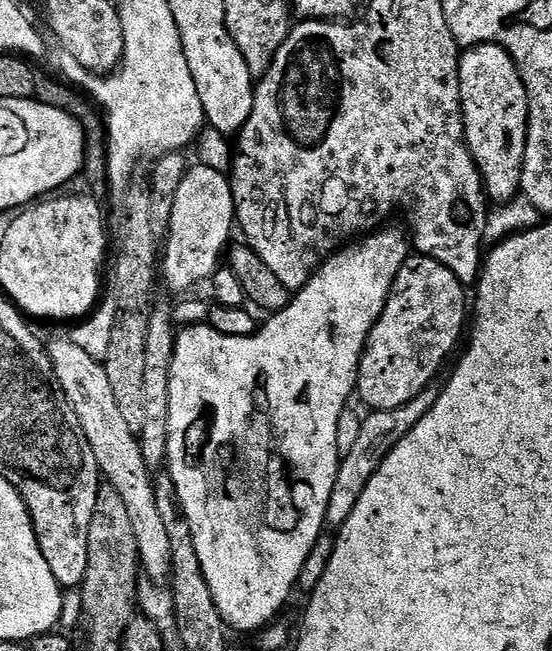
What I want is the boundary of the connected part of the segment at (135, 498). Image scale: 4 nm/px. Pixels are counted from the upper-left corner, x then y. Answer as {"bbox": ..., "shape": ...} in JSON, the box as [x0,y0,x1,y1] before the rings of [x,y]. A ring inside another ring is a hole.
{"bbox":[47,338,172,585],"shape":[[[69,338],[49,343],[47,350],[52,369],[58,378],[58,386],[62,386],[66,402],[70,402],[74,414],[78,414],[82,434],[86,434],[86,442],[90,442],[90,450],[94,450],[101,477],[121,495],[126,511],[130,513],[134,538],[138,538],[143,575],[156,584],[167,585],[172,579],[170,537],[158,511],[158,498],[154,498],[154,476],[143,458],[137,433],[126,426],[124,415],[121,415],[121,408],[114,398],[114,390],[103,363],[91,357]]]}

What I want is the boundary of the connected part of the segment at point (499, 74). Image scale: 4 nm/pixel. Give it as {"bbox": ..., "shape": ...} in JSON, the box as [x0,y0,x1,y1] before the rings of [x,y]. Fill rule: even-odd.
{"bbox":[460,44,528,205],"shape":[[[475,44],[460,58],[460,109],[464,115],[464,140],[484,179],[484,190],[489,201],[505,205],[520,192],[522,166],[528,137],[528,95],[518,74],[518,66],[510,54],[497,44]]]}

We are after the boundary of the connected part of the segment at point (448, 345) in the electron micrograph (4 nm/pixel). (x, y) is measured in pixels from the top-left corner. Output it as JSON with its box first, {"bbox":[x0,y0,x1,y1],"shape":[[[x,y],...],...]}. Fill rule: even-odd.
{"bbox":[356,255,466,412],"shape":[[[409,255],[402,270],[398,270],[398,278],[392,287],[392,295],[388,297],[388,305],[384,307],[378,322],[372,327],[368,344],[364,348],[364,356],[360,359],[360,377],[356,379],[356,387],[358,396],[369,404],[369,409],[381,412],[406,406],[406,402],[422,394],[424,389],[435,381],[432,379],[439,374],[444,359],[456,348],[456,328],[448,324],[444,329],[440,329],[432,321],[428,303],[431,302],[432,296],[460,296],[463,292],[466,292],[465,285],[460,283],[460,279],[449,268],[442,266],[442,262],[438,262],[432,256]]]}

